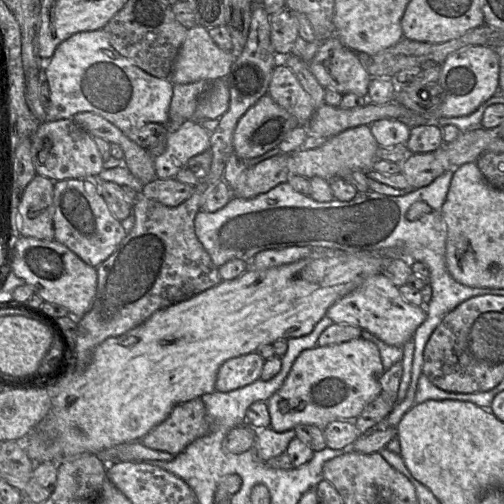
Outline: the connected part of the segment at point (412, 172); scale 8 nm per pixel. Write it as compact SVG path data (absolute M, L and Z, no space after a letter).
M433 152L415 153L401 163L401 174L414 189L428 186L435 179L449 170Z

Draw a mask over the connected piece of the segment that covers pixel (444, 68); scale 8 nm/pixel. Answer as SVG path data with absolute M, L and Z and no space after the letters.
M485 45L459 49L447 56L441 64L439 84L445 96L438 109L440 117L461 117L475 112L484 102L499 92L499 55Z

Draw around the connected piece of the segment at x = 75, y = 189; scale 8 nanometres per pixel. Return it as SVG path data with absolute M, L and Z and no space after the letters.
M98 176L54 181L53 204L54 240L68 247L90 266L97 268L126 237L122 223L113 216L101 194Z

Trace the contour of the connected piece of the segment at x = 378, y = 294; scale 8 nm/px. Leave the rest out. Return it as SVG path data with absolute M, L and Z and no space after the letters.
M379 273L369 277L358 289L335 302L326 313L335 324L349 324L366 330L384 343L403 347L413 339L417 328L425 321L425 306L406 302L399 290L386 276Z

